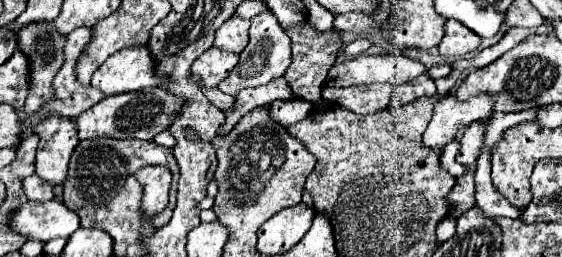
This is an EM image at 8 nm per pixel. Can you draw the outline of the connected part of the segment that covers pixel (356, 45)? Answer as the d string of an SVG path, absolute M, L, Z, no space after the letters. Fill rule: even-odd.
M360 38L348 44L344 48L344 53L347 56L354 57L362 54L364 51L371 47L371 43L366 38Z

